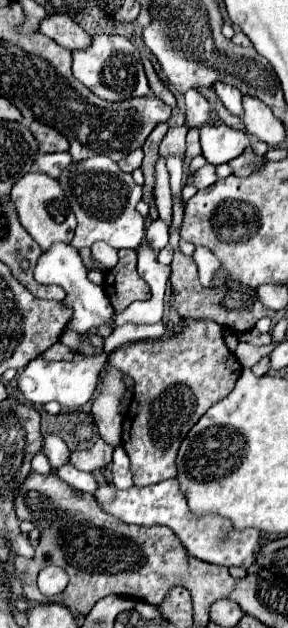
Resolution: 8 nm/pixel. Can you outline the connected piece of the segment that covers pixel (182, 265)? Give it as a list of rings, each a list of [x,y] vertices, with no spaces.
[[[170,232],[170,246],[176,250],[174,252],[174,262],[172,262],[172,276],[170,276],[172,306],[182,316],[182,320],[186,320],[186,318],[212,318],[220,326],[228,326],[228,330],[234,332],[234,334],[252,330],[254,324],[262,318],[262,302],[260,302],[256,290],[250,288],[250,286],[244,286],[240,282],[230,282],[230,284],[224,284],[222,288],[214,288],[214,290],[212,288],[204,288],[198,282],[196,262],[190,256],[184,256],[180,252],[178,242],[180,242],[180,234],[178,232]]]

